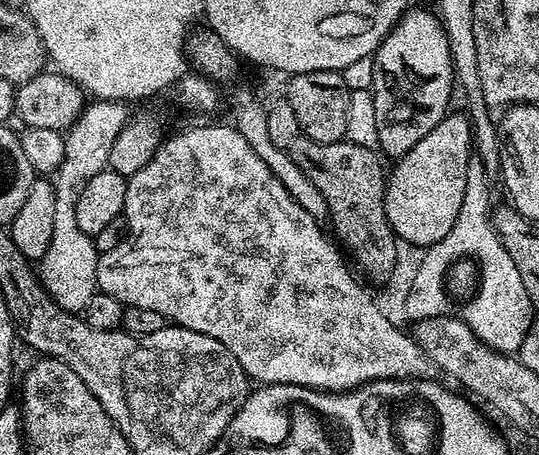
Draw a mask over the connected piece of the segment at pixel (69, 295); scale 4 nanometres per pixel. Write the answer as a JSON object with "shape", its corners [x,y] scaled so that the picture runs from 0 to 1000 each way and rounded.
{"shape":[[[113,418],[108,429],[108,453],[100,468],[100,512],[93,521],[93,538],[82,563],[71,574],[71,611],[102,666],[115,679],[135,688],[152,688],[160,670],[182,644],[178,602],[186,560],[178,554],[173,519],[152,512],[145,503],[141,453],[147,418]]]}

